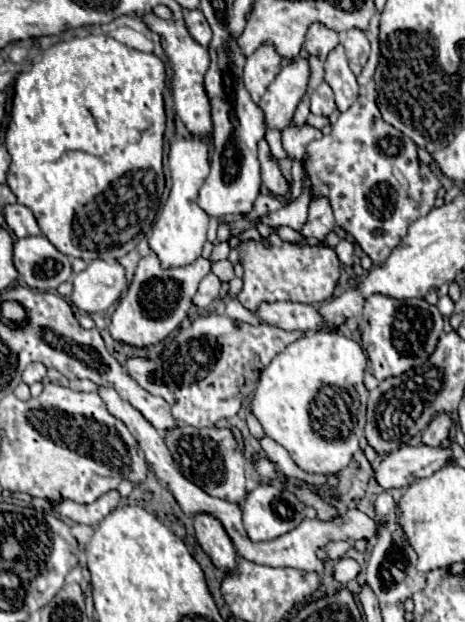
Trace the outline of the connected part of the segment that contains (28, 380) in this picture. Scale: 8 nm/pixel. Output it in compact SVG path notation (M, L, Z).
M30 363L26 369L24 369L24 373L22 373L22 381L26 383L26 385L32 385L32 383L36 383L36 381L42 381L46 377L46 367L42 365L42 363Z

